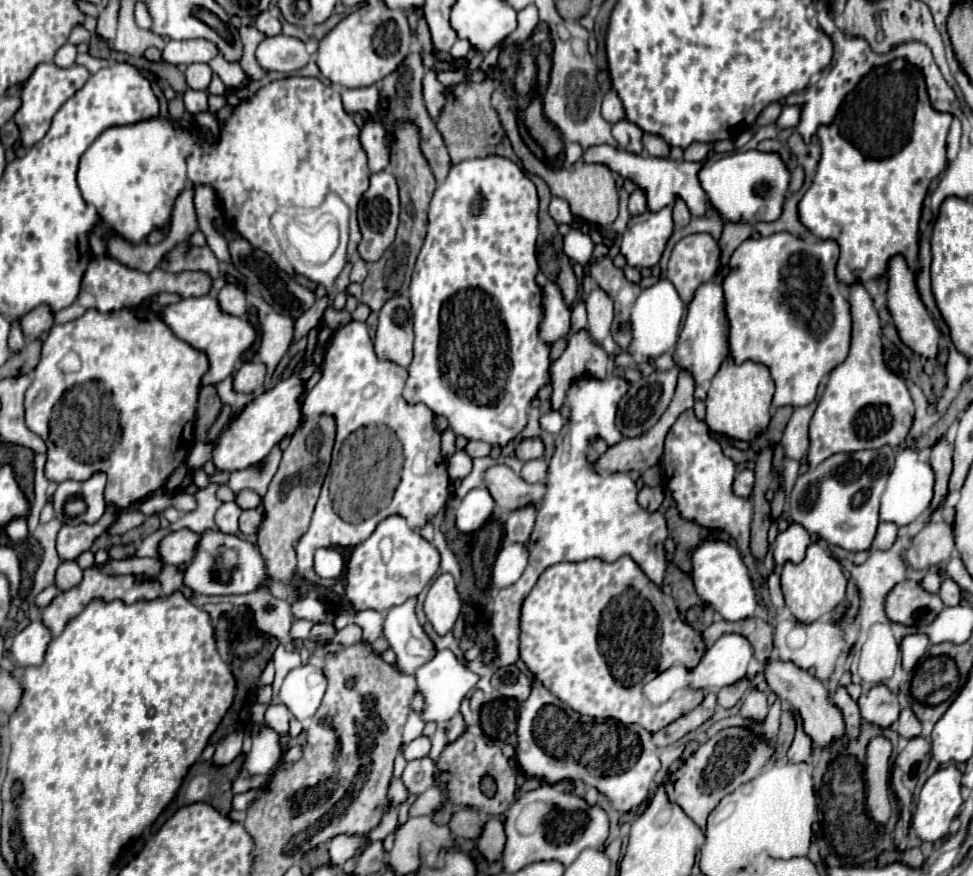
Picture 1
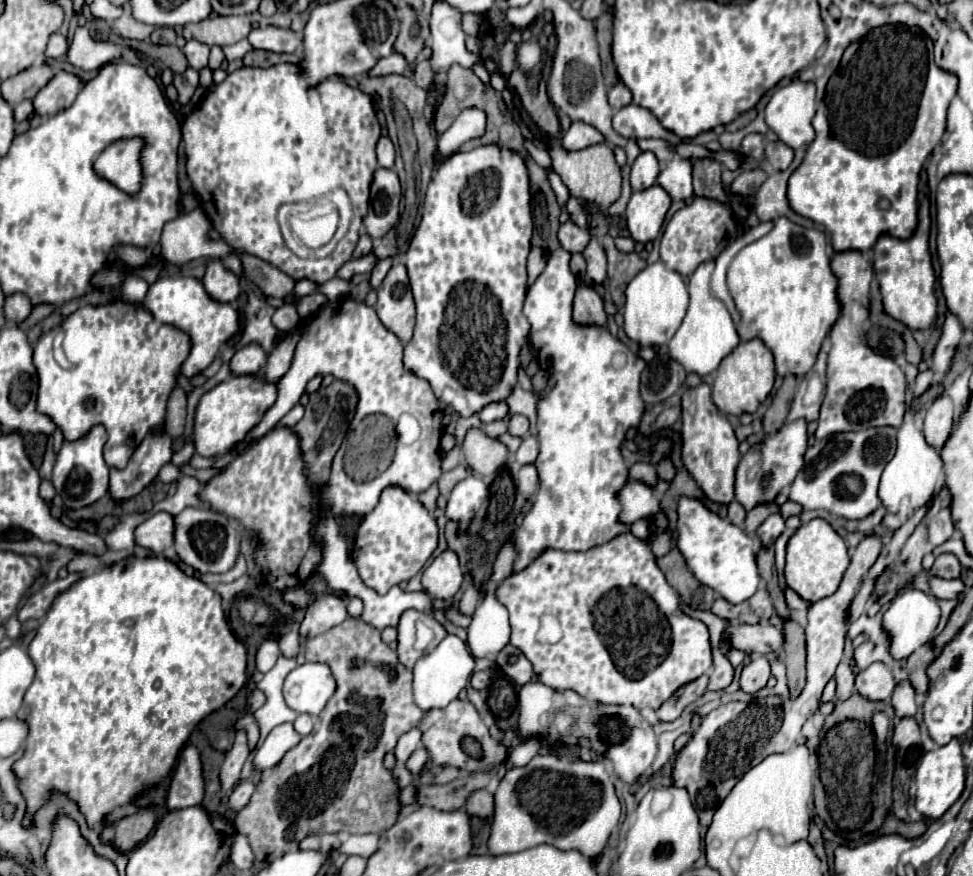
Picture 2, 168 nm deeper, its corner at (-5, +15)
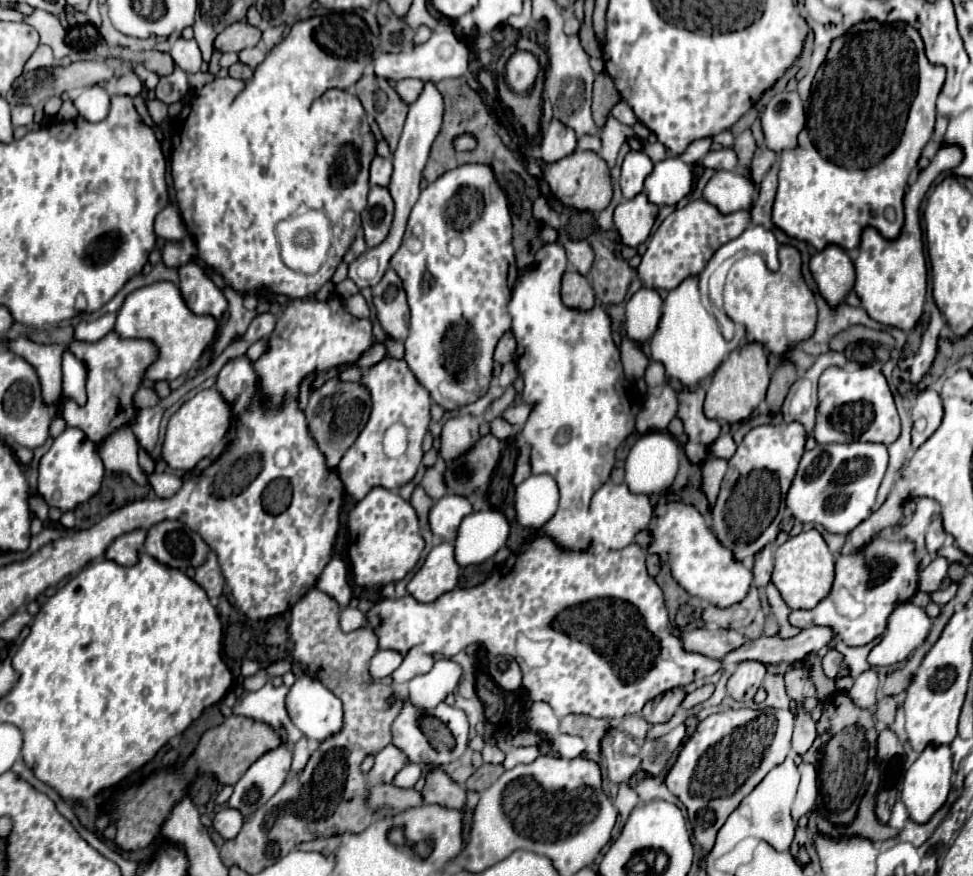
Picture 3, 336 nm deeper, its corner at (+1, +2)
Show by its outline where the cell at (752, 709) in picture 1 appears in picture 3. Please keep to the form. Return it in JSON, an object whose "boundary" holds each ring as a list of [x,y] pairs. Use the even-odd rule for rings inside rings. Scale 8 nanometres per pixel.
{"boundary":[[[743,661],[727,681],[727,693],[735,701],[751,701],[765,677],[765,665],[759,661]]]}

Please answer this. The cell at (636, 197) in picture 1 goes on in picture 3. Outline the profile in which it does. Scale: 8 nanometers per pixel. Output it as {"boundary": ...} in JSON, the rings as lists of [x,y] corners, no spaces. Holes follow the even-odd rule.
{"boundary":[[[629,151],[621,165],[621,191],[625,199],[633,199],[643,191],[645,177],[653,171],[651,159],[643,151]]]}

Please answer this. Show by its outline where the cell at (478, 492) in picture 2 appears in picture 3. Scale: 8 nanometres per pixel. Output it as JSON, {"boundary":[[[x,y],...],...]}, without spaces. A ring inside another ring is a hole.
{"boundary":[[[445,495],[429,511],[429,527],[441,539],[455,539],[459,523],[473,511],[469,499],[459,495]]]}

